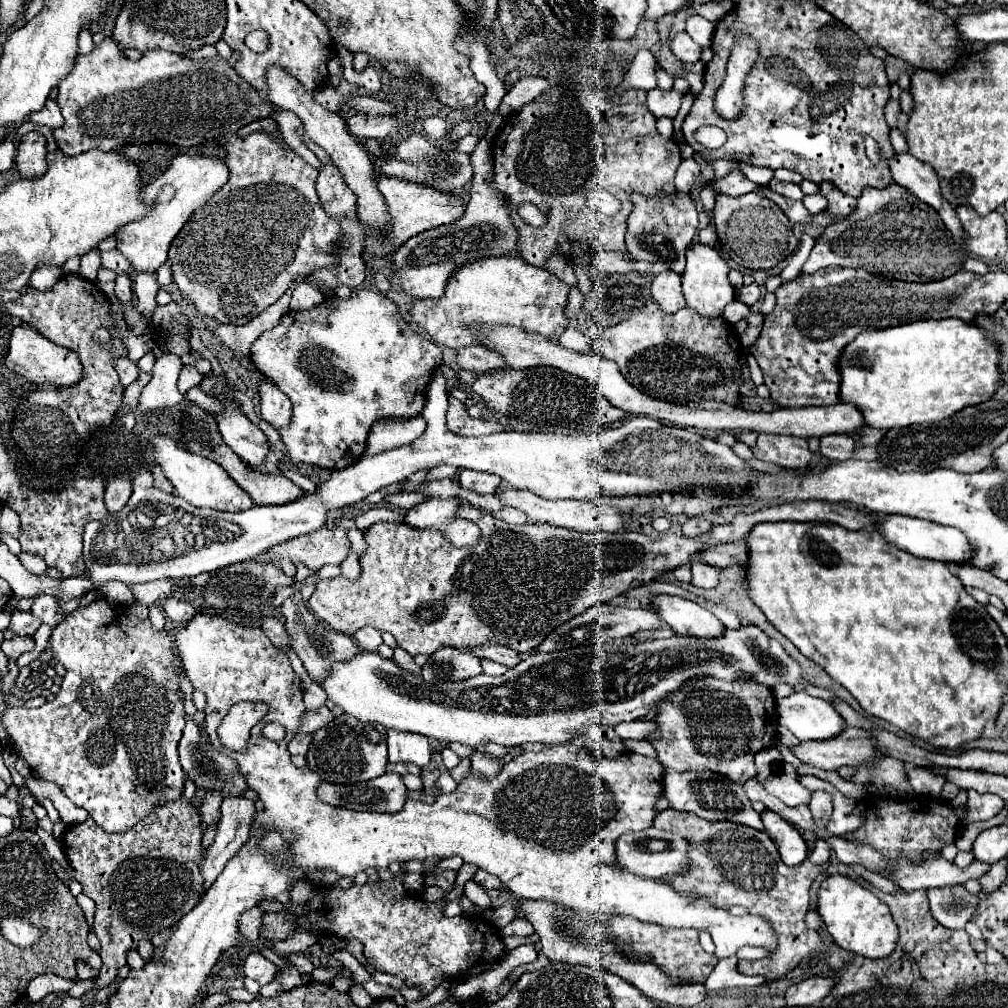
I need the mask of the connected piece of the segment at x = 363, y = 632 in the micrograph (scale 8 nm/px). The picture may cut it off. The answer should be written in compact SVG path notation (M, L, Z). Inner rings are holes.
M364 627L354 635L356 643L366 649L366 651L376 651L380 645L380 631L376 631L374 627Z

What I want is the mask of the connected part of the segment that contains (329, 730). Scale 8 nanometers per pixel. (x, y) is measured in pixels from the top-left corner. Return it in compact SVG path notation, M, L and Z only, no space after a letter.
M342 713L312 735L306 761L308 761L308 767L314 773L318 773L320 779L326 783L350 785L350 783L370 781L386 773L386 765L388 765L386 729L382 725L362 723L350 717L348 713Z

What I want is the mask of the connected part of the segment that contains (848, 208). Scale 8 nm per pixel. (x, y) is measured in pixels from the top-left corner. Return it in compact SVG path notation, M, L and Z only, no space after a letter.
M824 181L820 185L820 195L826 197L828 201L828 207L826 207L826 213L830 215L832 221L840 221L840 219L846 219L848 213L854 211L854 205L856 205L856 199L850 197L850 195L844 195L840 193L838 189L834 189L834 185L830 185L828 181Z

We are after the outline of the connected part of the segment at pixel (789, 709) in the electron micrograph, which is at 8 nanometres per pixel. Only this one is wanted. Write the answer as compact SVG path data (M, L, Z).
M804 691L776 699L776 717L778 723L788 727L800 741L830 739L844 729L842 717L828 701Z

